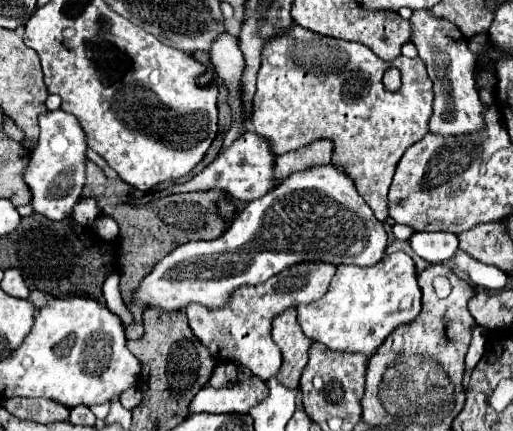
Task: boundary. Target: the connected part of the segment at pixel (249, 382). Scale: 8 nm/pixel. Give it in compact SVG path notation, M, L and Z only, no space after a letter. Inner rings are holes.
M250 377L246 381L240 381L224 389L214 389L206 385L196 393L188 411L190 415L192 413L248 413L248 409L254 407L266 395L268 395L266 383L258 377Z

